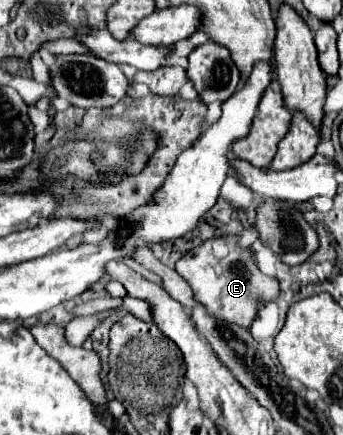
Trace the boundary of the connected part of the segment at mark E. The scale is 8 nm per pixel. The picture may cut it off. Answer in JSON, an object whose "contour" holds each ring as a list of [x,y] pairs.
{"contour":[[[228,235],[228,255],[222,257],[220,261],[212,251],[212,239],[210,239],[200,247],[188,251],[176,263],[176,271],[190,283],[196,301],[200,301],[216,319],[226,319],[244,329],[250,329],[254,315],[258,311],[258,301],[262,299],[270,301],[278,295],[276,277],[266,277],[258,271],[252,249],[238,247],[238,235]]]}

